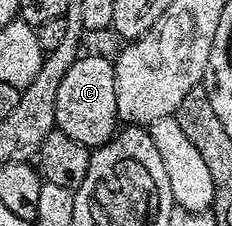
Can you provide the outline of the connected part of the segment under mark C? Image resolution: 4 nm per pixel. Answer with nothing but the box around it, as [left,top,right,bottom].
[55,54,121,148]

